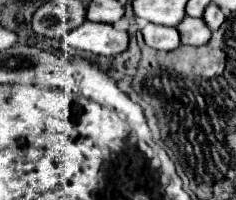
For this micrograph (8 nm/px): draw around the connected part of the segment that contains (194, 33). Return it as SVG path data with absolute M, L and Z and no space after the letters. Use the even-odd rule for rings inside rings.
M185 16L183 22L179 22L177 30L181 34L181 42L183 44L191 44L191 46L207 44L209 38L211 38L211 30L203 22L203 18L187 18Z

